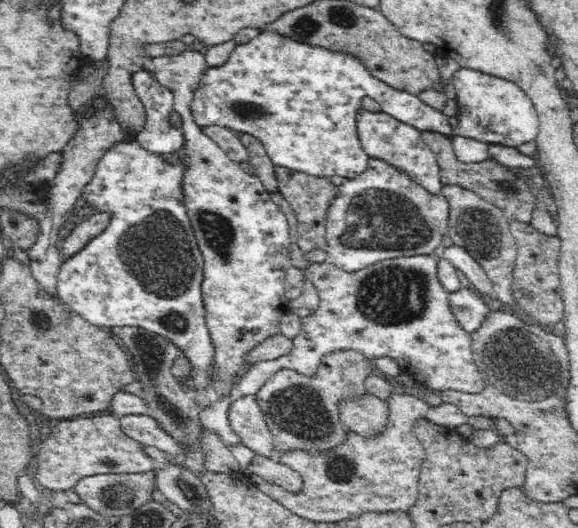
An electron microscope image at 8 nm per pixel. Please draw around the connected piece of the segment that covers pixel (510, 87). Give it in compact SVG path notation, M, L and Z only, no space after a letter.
M464 68L454 74L452 81L458 94L456 116L459 119L453 135L515 148L535 141L539 131L538 114L530 96L520 86L494 74Z

